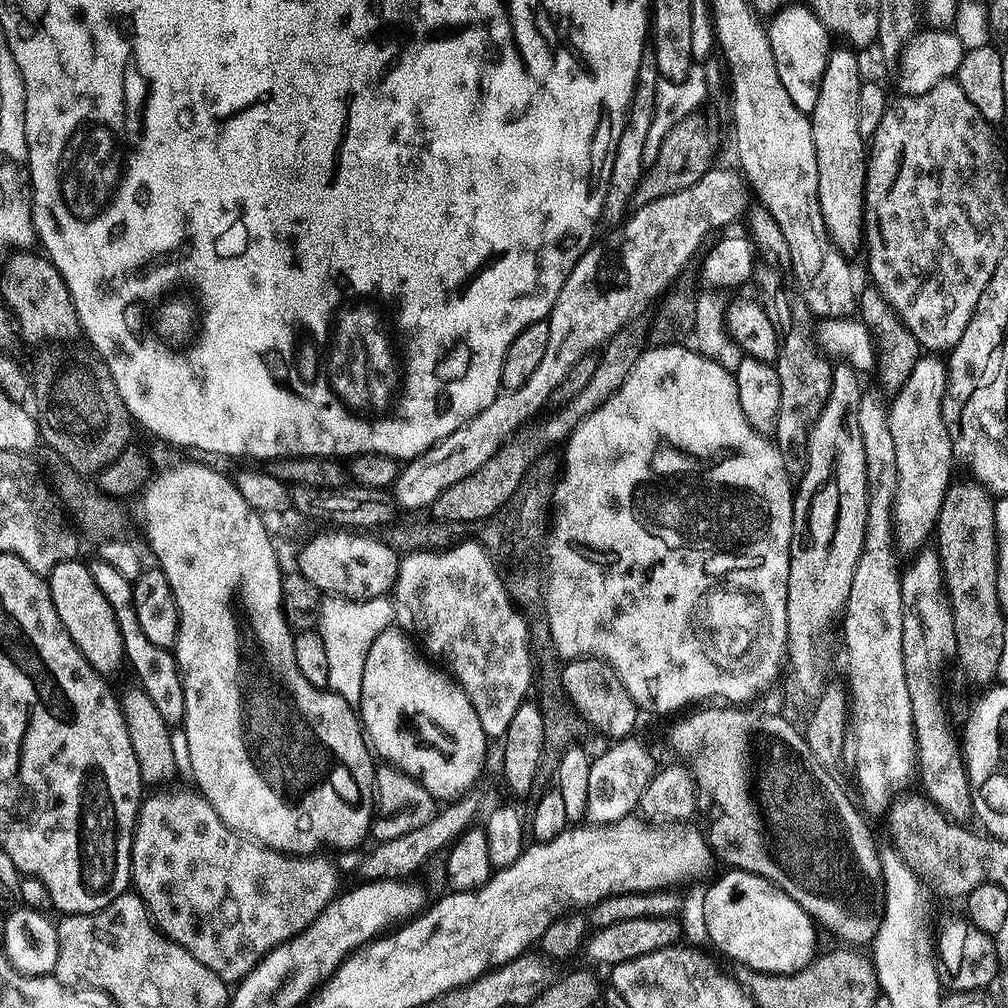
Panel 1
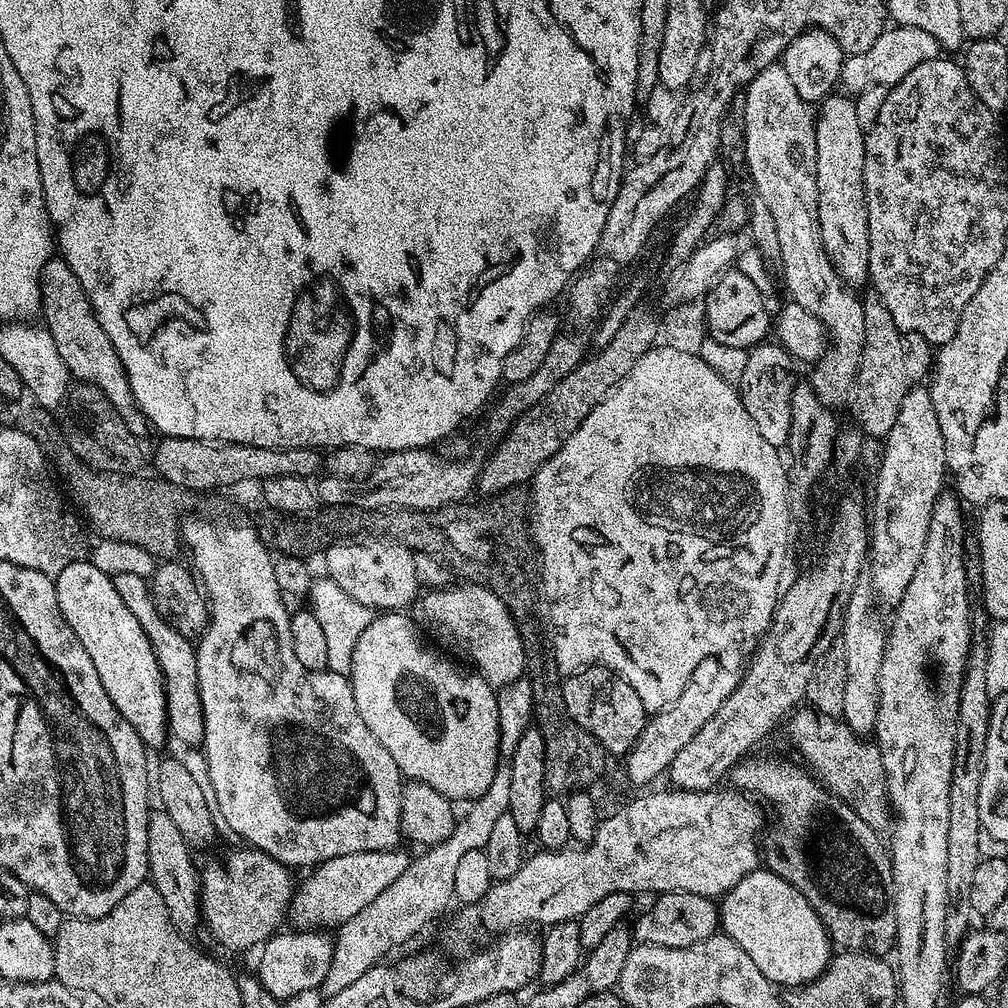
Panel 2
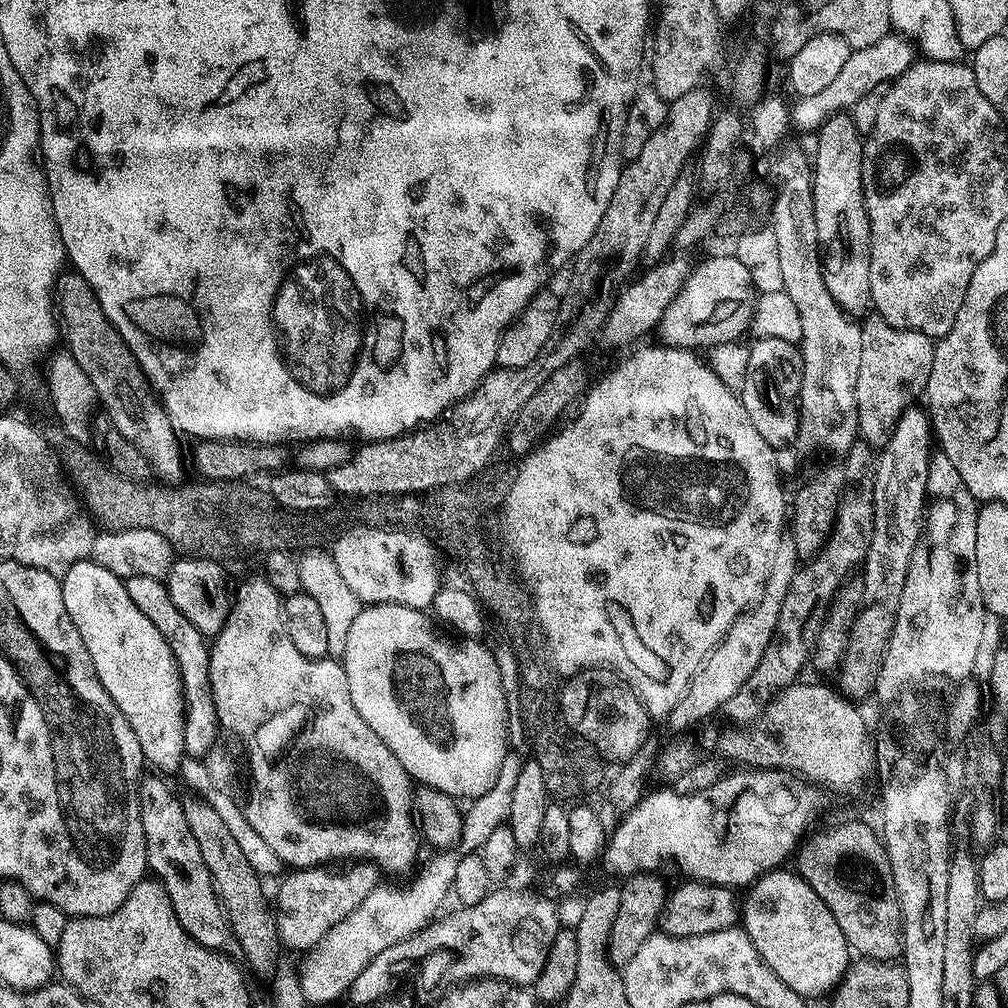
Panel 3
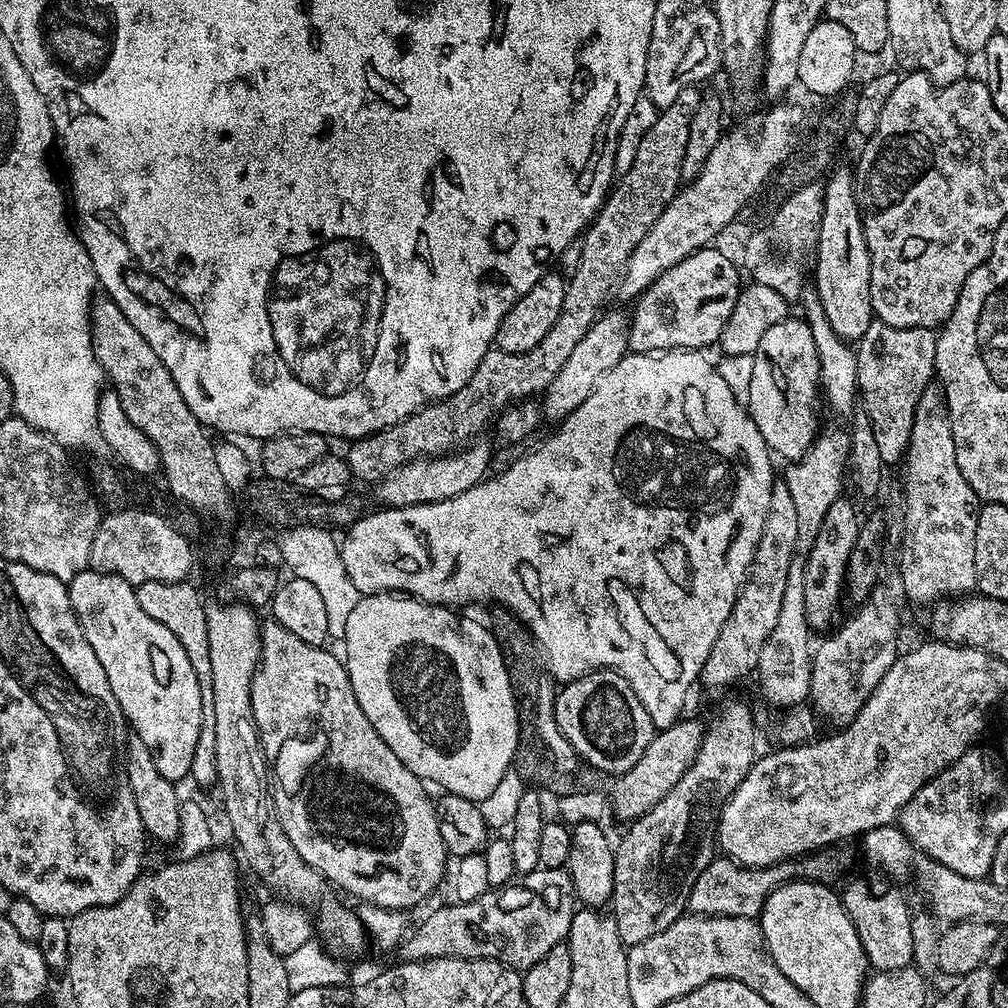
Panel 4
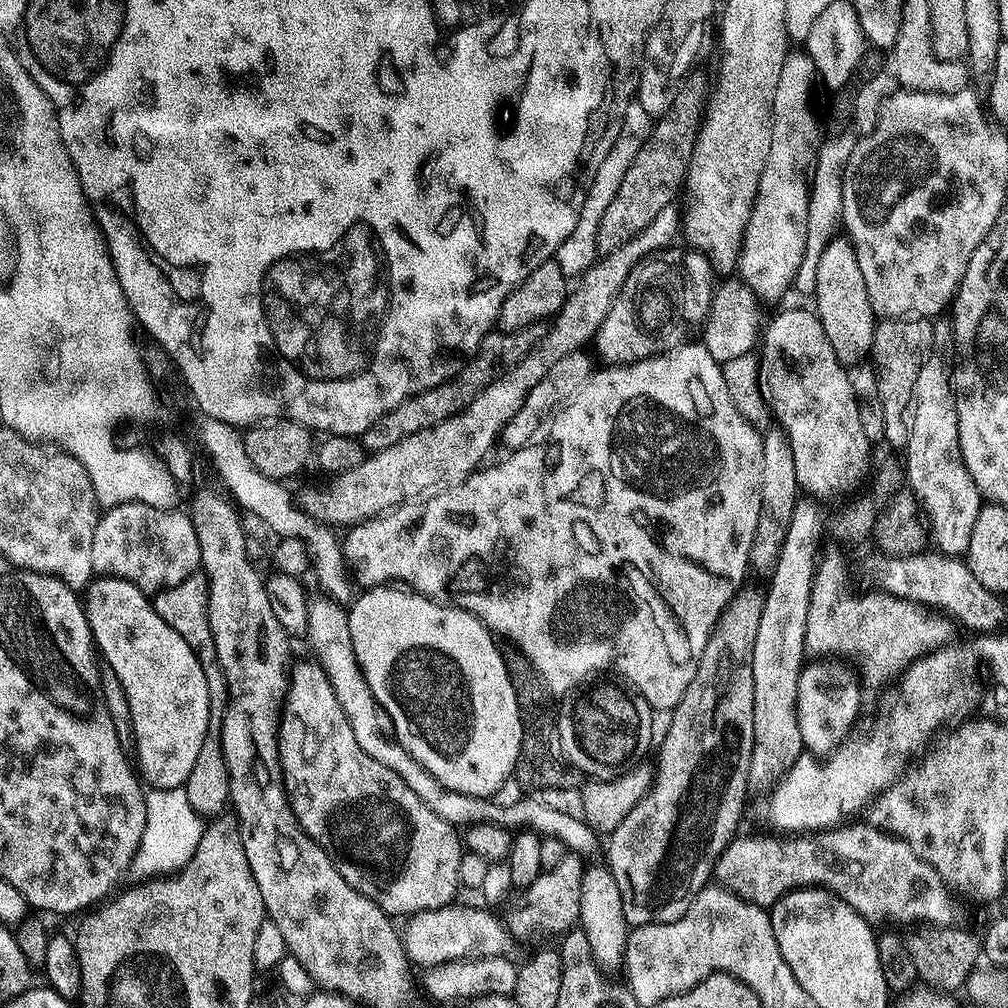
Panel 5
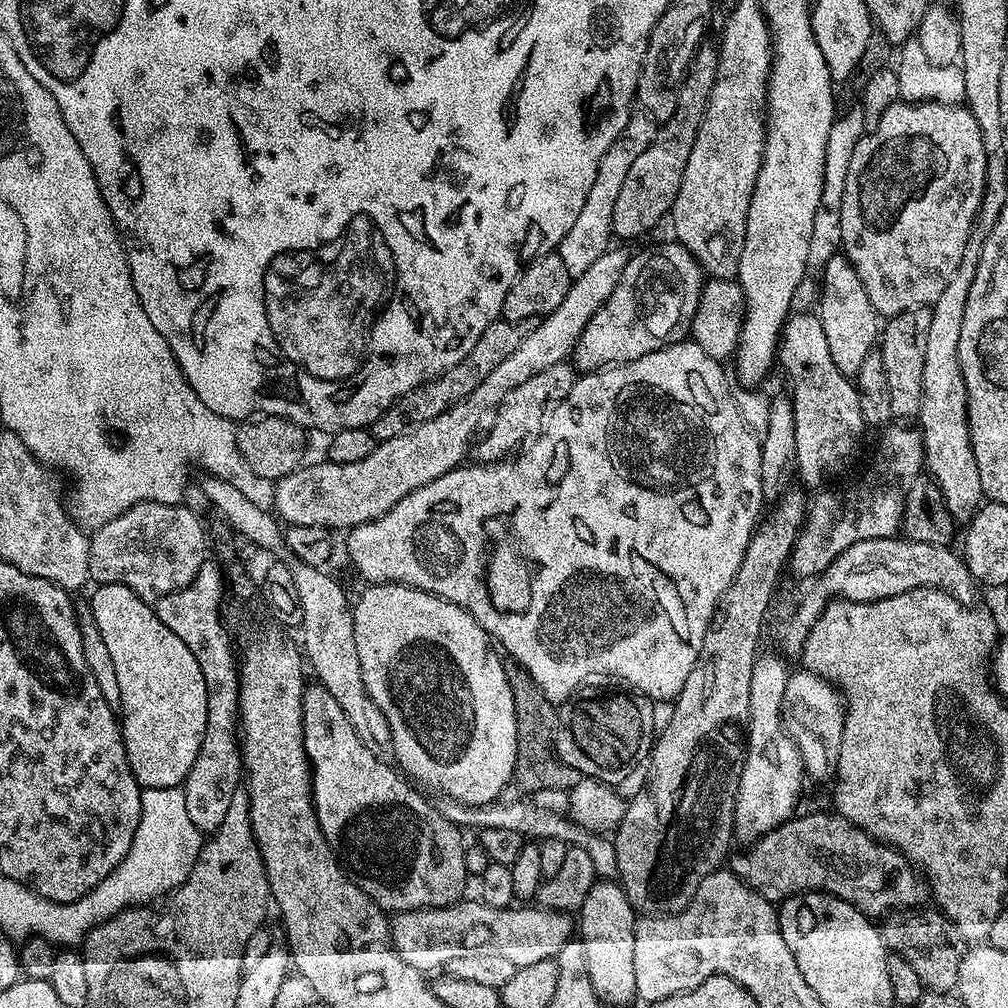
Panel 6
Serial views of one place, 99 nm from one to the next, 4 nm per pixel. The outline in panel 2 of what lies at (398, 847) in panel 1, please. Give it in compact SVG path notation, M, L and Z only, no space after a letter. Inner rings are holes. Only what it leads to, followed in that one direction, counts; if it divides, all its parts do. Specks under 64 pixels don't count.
M396 848L362 850L358 854L338 854L338 858L330 858L326 862L315 865L305 875L309 876L301 884L299 881L298 887L292 893L290 920L296 923L293 925L300 930L336 930L348 919L354 918L360 910L365 910L366 906L370 905L370 902L373 902L378 894L393 885L405 873L410 856L400 851Z

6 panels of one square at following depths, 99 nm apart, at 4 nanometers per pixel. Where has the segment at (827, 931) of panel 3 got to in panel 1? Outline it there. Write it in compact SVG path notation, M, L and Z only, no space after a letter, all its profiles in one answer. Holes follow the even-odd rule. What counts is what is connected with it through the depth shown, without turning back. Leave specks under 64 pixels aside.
M733 868L724 870L724 873L709 886L704 892L704 928L708 931L708 940L721 952L724 956L730 956L737 960L740 966L744 968L752 968L756 972L777 972L778 974L790 974L797 972L806 967L808 963L817 955L818 947L816 948L816 932L818 933L817 925L808 917L806 910L802 910L802 906L798 906L798 902L794 902L794 898L790 898L790 894L786 894L778 886L774 886L766 878L762 878L758 874L750 874L743 872L741 868Z

